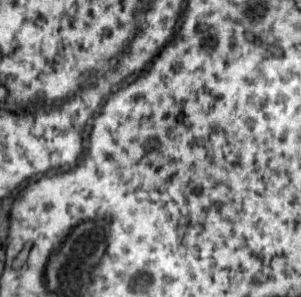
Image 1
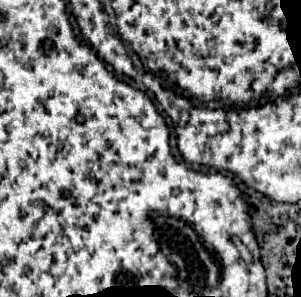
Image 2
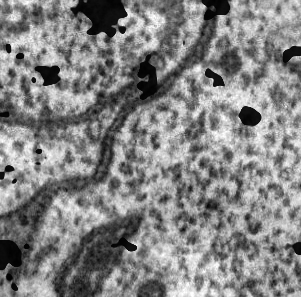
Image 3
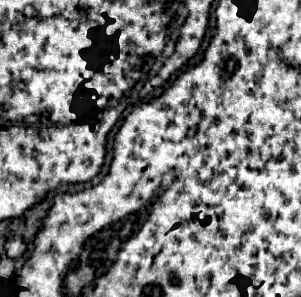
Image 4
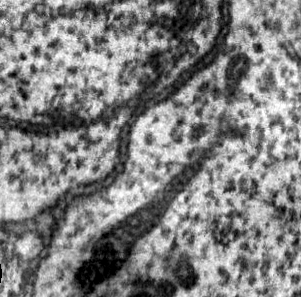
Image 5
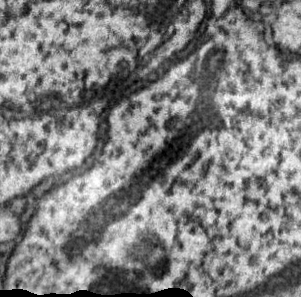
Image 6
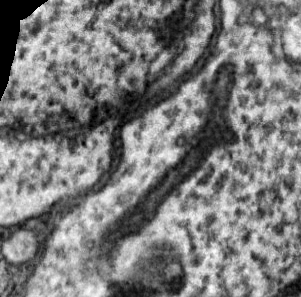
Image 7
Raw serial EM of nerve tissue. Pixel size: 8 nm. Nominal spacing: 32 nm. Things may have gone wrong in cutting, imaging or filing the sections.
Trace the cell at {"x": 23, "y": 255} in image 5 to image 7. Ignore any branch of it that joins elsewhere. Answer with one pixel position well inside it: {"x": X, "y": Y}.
{"x": 21, "y": 247}

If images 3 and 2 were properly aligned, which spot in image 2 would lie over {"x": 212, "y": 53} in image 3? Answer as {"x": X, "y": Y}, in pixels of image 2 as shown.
{"x": 64, "y": 40}

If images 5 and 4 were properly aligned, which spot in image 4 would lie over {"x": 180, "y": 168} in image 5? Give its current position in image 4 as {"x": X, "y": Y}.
{"x": 169, "y": 171}

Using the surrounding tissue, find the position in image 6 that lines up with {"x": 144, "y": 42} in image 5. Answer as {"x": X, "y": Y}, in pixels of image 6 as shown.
{"x": 124, "y": 27}

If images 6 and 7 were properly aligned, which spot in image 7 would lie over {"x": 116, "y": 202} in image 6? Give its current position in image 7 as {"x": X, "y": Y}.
{"x": 131, "y": 219}

